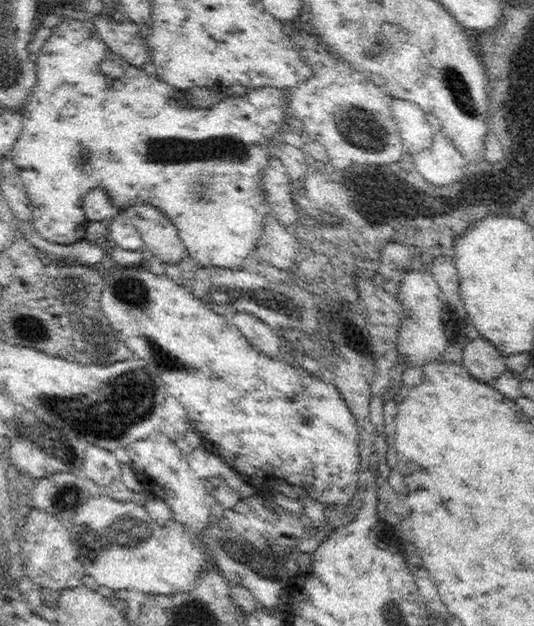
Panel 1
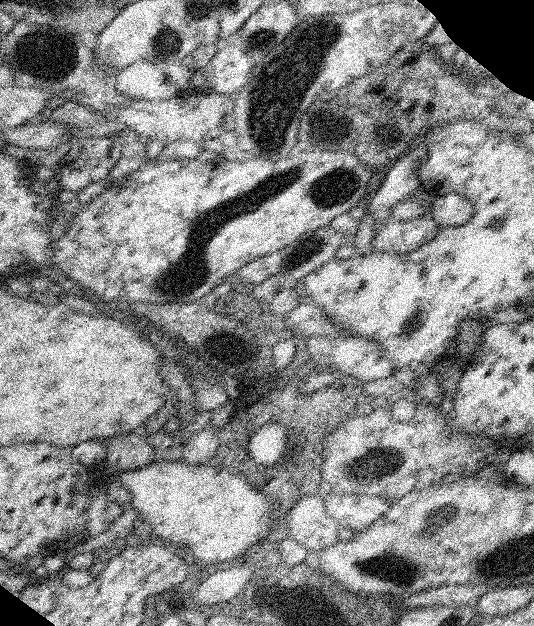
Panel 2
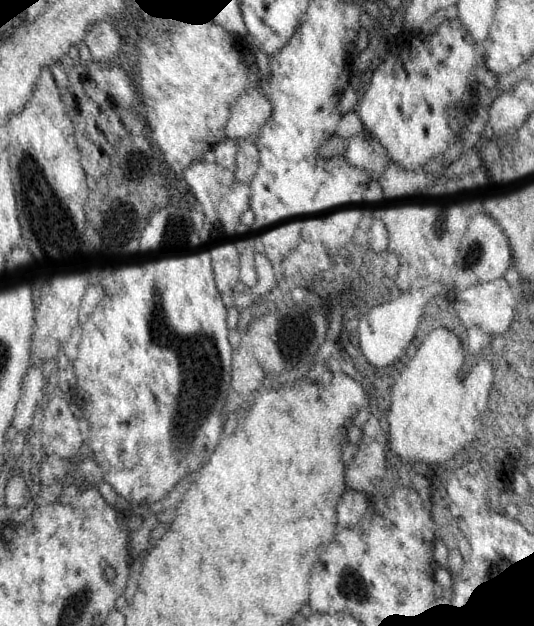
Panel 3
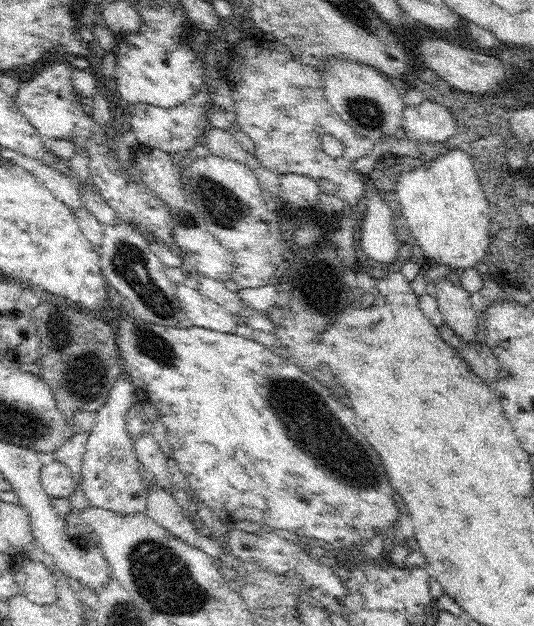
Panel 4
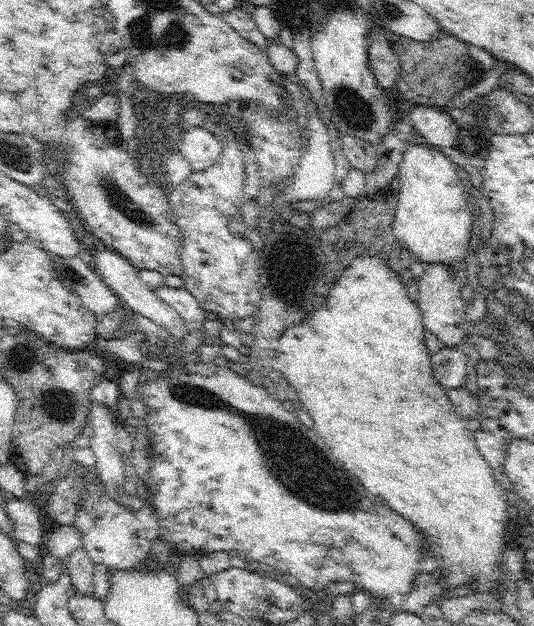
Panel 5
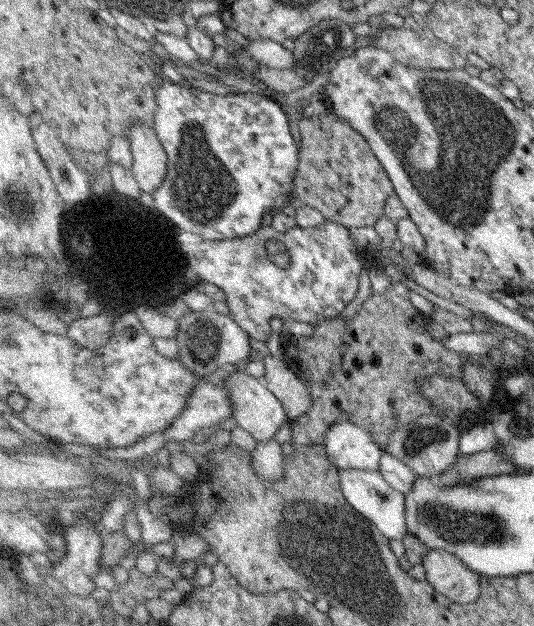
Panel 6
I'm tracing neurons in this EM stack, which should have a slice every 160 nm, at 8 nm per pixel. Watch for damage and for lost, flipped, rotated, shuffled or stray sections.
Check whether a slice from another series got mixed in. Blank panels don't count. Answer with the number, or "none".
6

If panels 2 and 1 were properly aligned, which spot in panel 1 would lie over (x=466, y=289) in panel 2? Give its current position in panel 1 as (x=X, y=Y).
(x=157, y=131)

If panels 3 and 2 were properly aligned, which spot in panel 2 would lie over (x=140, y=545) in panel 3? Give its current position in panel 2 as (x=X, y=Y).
(x=5, y=279)

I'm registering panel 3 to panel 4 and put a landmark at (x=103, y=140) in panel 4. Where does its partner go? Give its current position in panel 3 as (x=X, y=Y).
(x=316, y=111)

